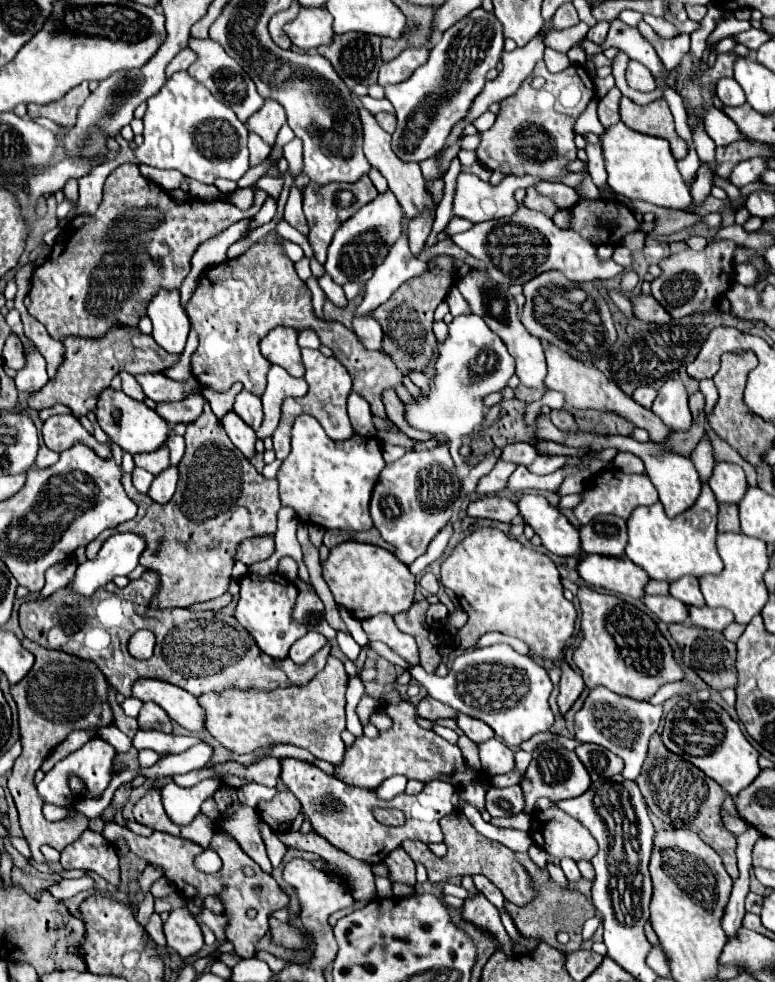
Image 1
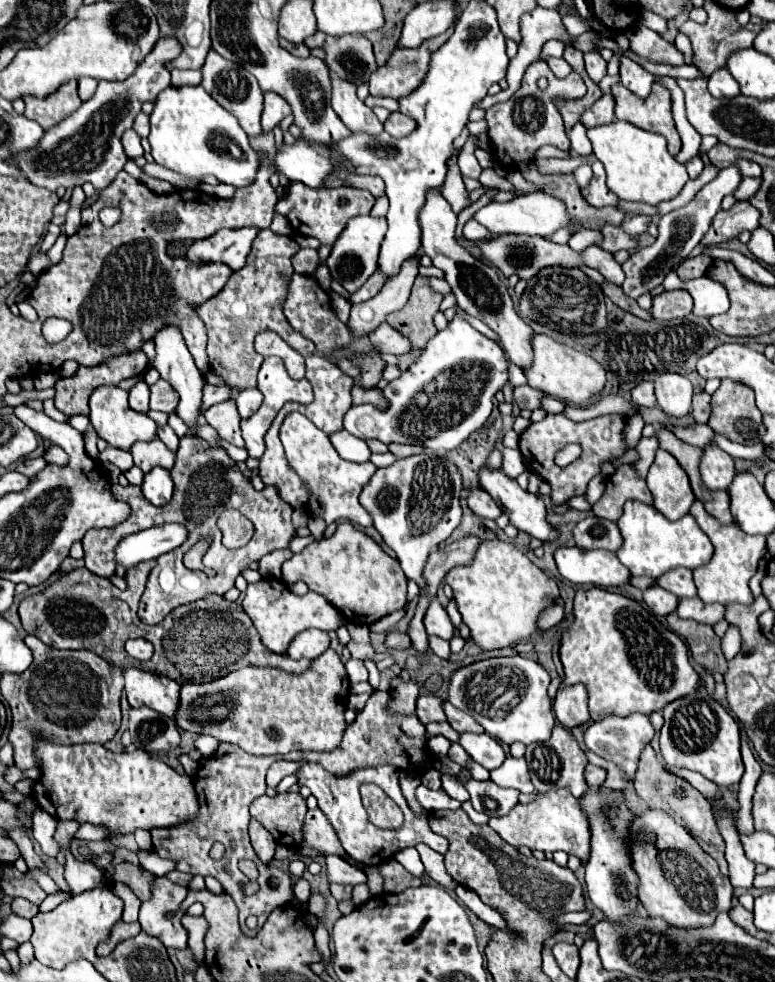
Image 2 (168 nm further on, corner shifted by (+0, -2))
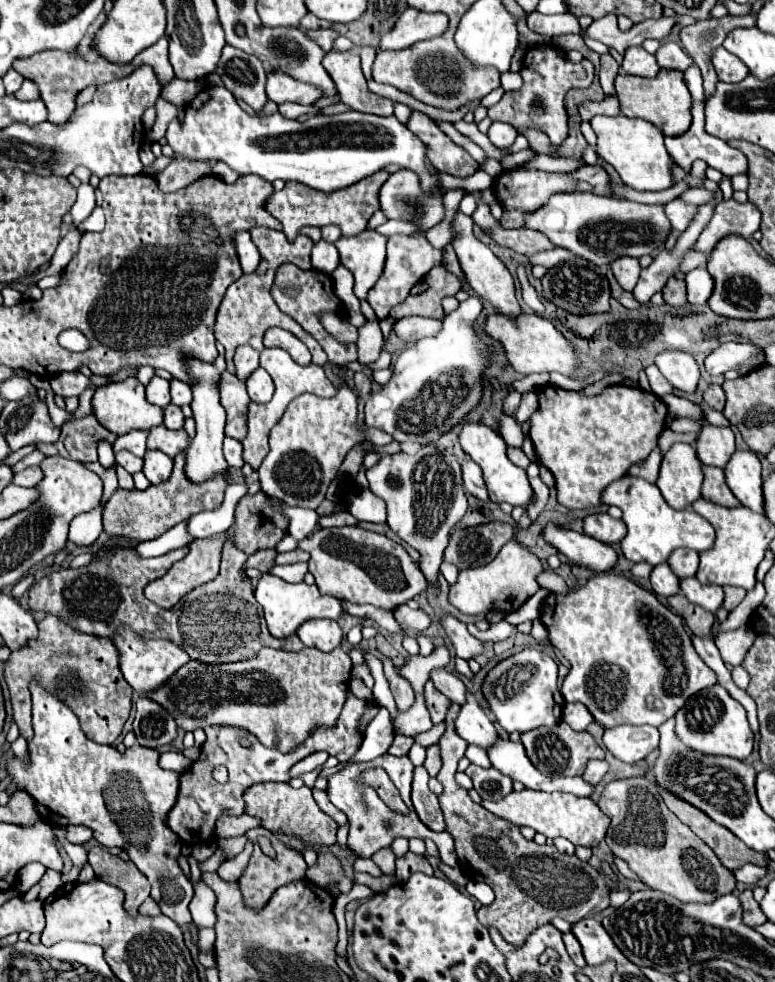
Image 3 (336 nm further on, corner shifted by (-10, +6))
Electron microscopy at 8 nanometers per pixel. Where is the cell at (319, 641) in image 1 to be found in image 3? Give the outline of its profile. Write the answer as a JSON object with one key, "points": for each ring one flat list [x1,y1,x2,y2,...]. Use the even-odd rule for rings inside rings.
{"points":[[310,620,298,628,298,638,304,646,314,646,322,652,332,652,340,646,342,630,334,620]]}

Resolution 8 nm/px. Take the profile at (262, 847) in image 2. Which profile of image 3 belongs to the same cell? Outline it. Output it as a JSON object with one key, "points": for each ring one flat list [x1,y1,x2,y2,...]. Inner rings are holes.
{"points":[[221,816,218,818,218,838,231,838,243,835,248,828,262,828,262,822,254,816]]}

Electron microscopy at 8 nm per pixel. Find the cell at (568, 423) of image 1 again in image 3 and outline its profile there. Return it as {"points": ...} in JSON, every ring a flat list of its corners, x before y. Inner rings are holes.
{"points":[[610,384,606,390,614,390,612,394,600,394,594,398,582,398,576,392,554,388,554,386,540,386,538,388,538,402,540,408,530,418,530,440,534,442,536,460,546,466,556,478,558,502,570,510,576,508,594,508,600,504,600,492,614,480,622,478,626,470,646,458,656,448,656,440,664,430,666,406,654,394,648,394,640,388]]}

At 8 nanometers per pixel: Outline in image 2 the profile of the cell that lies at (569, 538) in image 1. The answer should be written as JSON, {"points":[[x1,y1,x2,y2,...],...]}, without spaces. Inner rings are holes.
{"points":[[482,466,482,470,478,472,478,480,480,480,480,488,486,490,492,496,492,500,500,506,500,510,504,514,508,514,512,526,516,526,518,530,524,530,524,532,532,534,534,538,538,538,542,542,558,538,558,532,546,522,546,506,544,506,544,502,542,502,540,496,522,490,518,486,518,482,512,480,512,478,508,478,502,470,494,470,494,468,488,468,488,466]]}

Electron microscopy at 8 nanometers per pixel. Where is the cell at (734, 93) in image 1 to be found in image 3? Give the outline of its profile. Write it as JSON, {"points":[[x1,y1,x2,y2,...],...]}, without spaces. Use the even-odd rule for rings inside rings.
{"points":[[718,48,714,52,712,64,722,82,742,82,748,76,748,68,738,58,734,58,734,54,730,54,724,48]]}

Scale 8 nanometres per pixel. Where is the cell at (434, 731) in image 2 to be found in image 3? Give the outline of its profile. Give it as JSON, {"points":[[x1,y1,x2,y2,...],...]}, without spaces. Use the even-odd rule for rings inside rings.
{"points":[[440,722,440,724,434,724,430,730,426,730,426,732,420,732,414,740,418,742,418,744,422,744,424,748,426,746,432,746,432,744,438,744,438,740,440,740,440,736,444,734,444,728,446,728,446,724,444,722]]}

